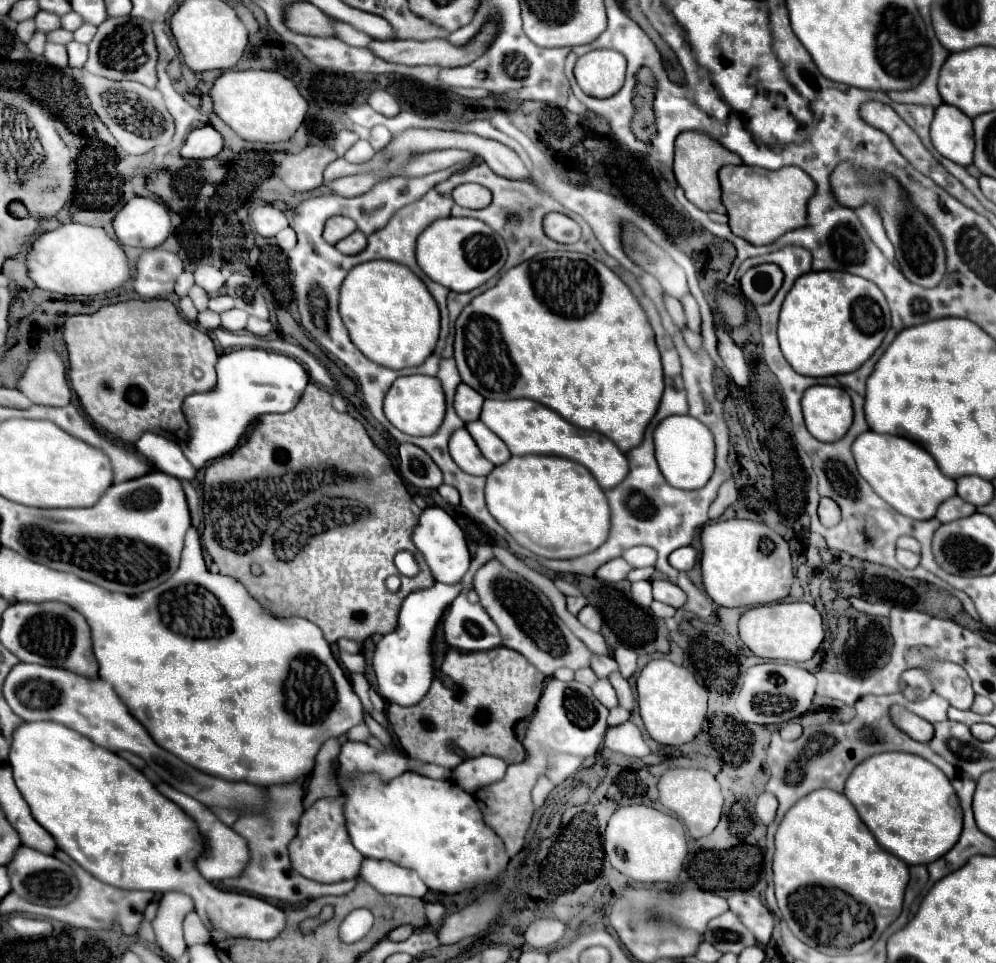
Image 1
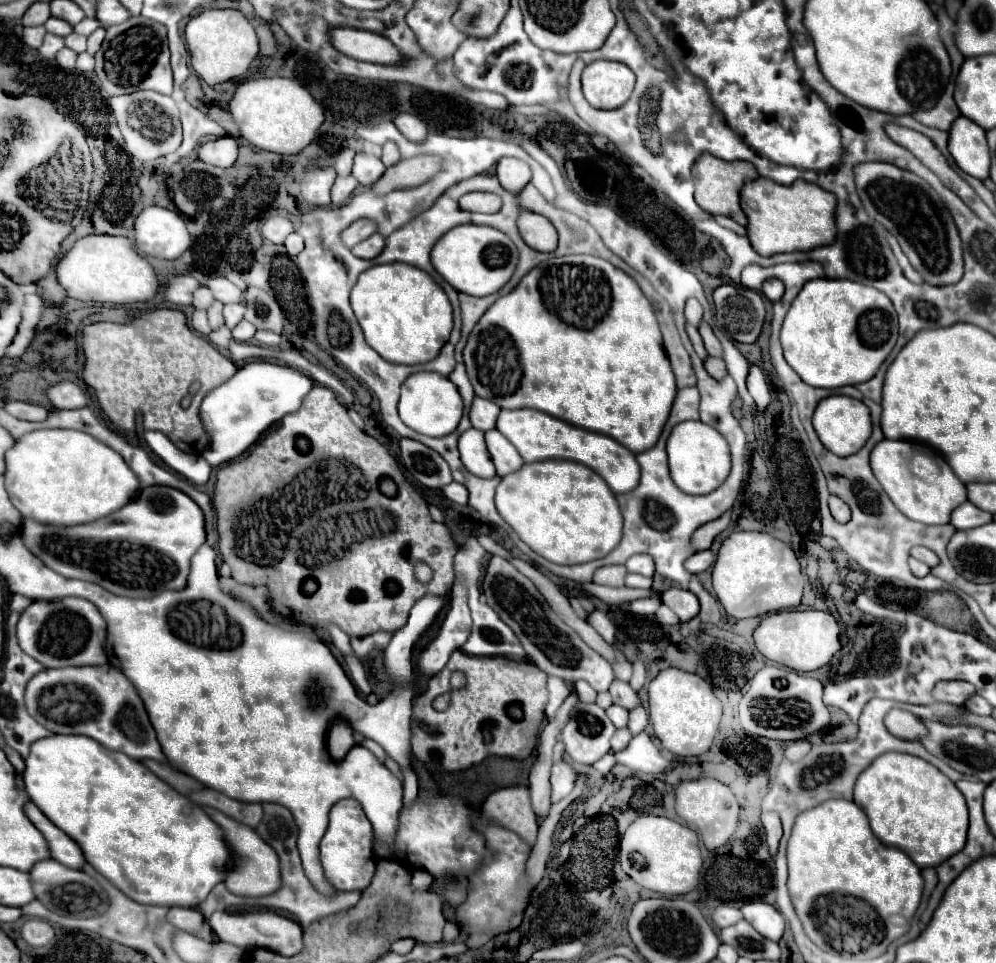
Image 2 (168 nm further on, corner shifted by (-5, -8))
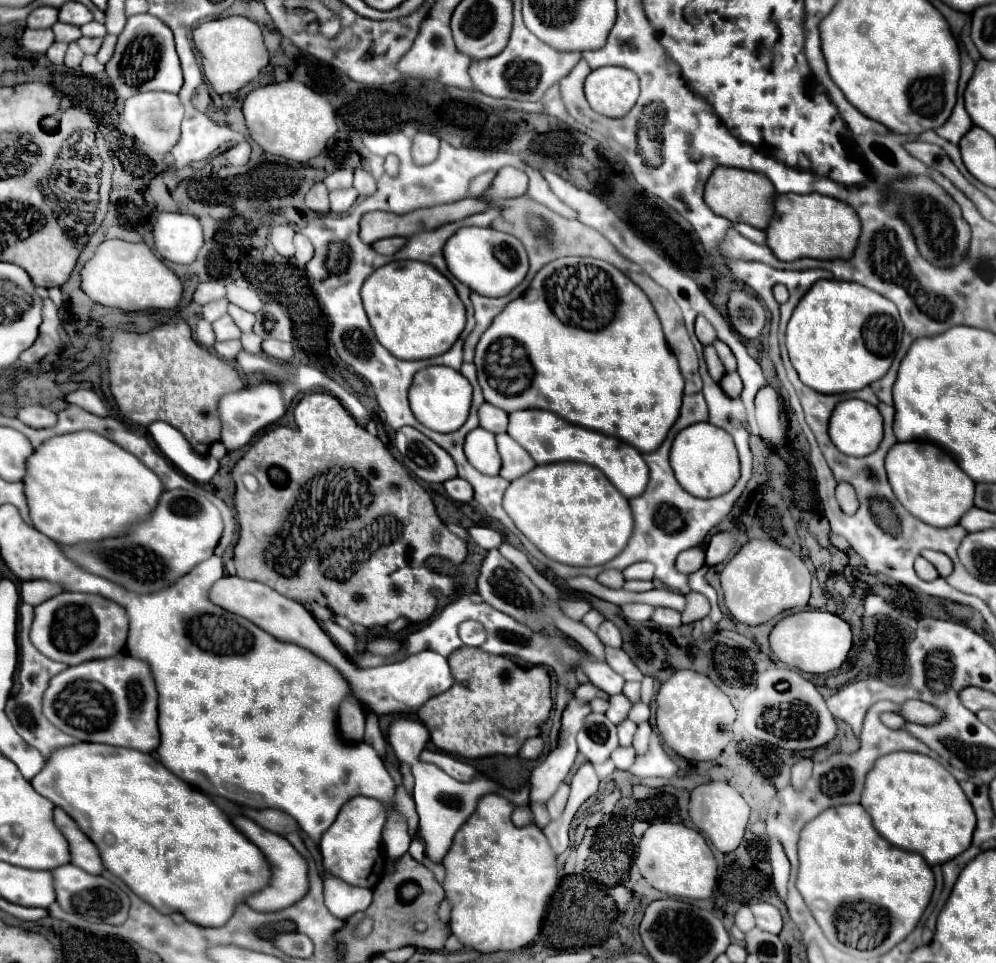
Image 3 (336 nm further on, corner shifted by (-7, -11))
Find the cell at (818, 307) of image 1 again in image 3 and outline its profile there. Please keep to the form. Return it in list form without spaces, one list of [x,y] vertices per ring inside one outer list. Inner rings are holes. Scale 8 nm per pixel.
[[[831,279],[815,283],[795,307],[787,325],[787,349],[807,387],[819,393],[849,393],[871,385],[889,371],[901,333],[895,303],[859,283]]]

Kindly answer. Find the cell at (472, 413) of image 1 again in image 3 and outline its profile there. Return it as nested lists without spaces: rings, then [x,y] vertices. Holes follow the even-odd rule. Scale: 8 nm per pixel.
[[[483,403],[479,409],[479,423],[483,429],[487,429],[491,433],[505,433],[509,415],[491,403]]]

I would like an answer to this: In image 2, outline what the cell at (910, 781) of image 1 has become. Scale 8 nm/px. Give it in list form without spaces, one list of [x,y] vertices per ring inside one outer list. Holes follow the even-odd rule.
[[[897,752],[881,754],[857,778],[855,804],[867,814],[873,834],[885,846],[895,846],[895,848],[903,850],[919,868],[939,866],[941,862],[945,862],[949,856],[957,854],[965,846],[967,826],[969,826],[965,798],[945,774],[941,774],[933,764],[929,764],[921,758],[909,756],[909,754],[897,754]]]

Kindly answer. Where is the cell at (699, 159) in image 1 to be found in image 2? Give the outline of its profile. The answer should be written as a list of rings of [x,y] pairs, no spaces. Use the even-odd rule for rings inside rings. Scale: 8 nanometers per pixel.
[[[701,154],[693,164],[693,182],[695,182],[695,202],[711,216],[729,216],[737,224],[745,226],[747,218],[739,206],[739,188],[747,180],[755,180],[759,174],[751,162],[725,162],[711,154]]]

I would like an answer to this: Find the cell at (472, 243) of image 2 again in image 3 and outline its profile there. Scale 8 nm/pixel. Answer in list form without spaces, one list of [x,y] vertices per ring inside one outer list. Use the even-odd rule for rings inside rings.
[[[463,227],[445,243],[445,259],[449,271],[485,297],[503,297],[511,293],[527,275],[529,259],[523,243],[509,233],[491,227]]]

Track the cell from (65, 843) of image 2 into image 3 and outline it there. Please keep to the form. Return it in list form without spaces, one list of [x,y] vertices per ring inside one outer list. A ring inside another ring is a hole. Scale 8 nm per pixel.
[[[61,807],[55,809],[55,823],[57,827],[63,831],[63,835],[67,837],[69,845],[71,845],[71,863],[75,863],[77,867],[85,869],[87,873],[93,875],[101,875],[105,871],[105,865],[101,861],[99,849],[97,845],[79,829],[79,825],[75,823],[73,817],[69,817]]]

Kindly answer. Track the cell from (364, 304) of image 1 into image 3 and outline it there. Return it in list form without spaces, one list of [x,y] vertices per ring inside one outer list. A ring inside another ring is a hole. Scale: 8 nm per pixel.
[[[391,261],[363,283],[363,307],[383,347],[399,359],[429,359],[451,349],[465,329],[465,305],[451,281],[429,263]]]

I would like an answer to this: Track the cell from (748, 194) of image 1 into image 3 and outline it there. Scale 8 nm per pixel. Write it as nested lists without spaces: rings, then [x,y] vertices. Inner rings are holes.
[[[777,195],[775,217],[767,227],[767,245],[781,261],[795,261],[803,257],[815,259],[851,259],[861,235],[861,221],[851,205],[819,195]]]

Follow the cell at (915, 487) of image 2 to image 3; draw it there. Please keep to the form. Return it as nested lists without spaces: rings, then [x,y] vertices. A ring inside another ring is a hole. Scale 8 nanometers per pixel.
[[[909,441],[893,445],[885,457],[885,469],[897,499],[911,515],[927,525],[957,525],[959,519],[973,507],[975,481],[971,481],[955,459],[935,443]]]

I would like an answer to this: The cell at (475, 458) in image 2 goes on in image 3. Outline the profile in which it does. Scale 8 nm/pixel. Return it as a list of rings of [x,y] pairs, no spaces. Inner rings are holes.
[[[479,427],[473,429],[465,439],[465,455],[469,463],[485,475],[497,475],[501,469],[501,457],[491,431],[483,431]]]

